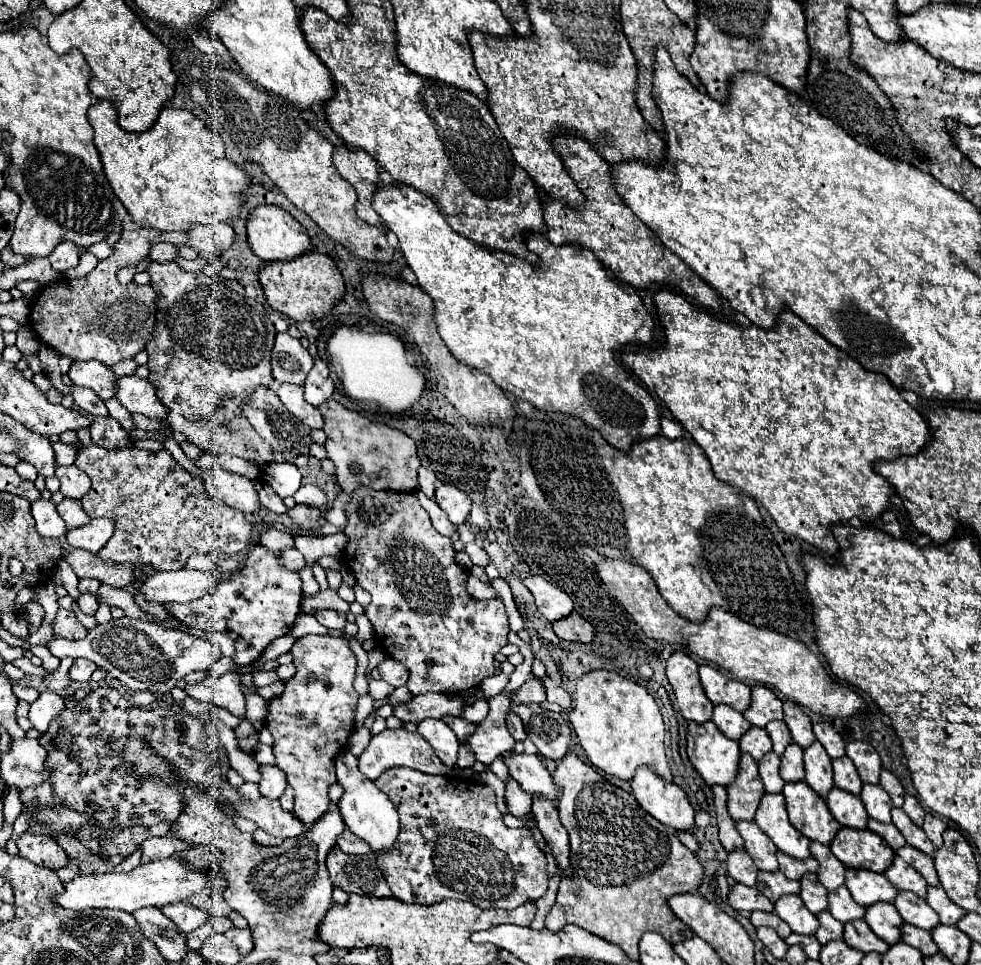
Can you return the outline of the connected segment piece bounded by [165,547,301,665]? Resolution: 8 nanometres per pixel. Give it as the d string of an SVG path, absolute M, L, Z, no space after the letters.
M253 547L249 551L247 567L241 569L233 579L219 583L209 593L205 593L201 599L195 599L191 603L169 603L165 609L183 625L197 629L197 631L217 631L227 633L235 643L235 663L237 665L251 665L255 663L265 647L285 635L297 615L301 605L301 579L299 573L287 571L281 567L275 559L277 555L263 549Z

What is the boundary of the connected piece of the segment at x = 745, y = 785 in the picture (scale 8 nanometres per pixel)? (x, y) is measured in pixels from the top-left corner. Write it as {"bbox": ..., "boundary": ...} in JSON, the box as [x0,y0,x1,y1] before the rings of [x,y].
{"bbox":[727,753,765,821],"boundary":[[[747,753],[741,755],[739,775],[735,783],[727,787],[727,793],[727,809],[733,821],[753,821],[759,801],[765,795],[765,787],[759,777],[757,763]]]}

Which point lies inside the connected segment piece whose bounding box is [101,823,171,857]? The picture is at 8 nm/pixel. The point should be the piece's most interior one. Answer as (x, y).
(123, 842)

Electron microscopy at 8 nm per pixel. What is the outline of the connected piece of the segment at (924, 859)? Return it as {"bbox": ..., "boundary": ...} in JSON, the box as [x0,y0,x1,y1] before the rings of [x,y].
{"bbox":[897,845,939,885],"boundary":[[[911,845],[901,847],[901,849],[897,851],[897,855],[899,855],[903,861],[907,861],[915,871],[919,871],[929,885],[939,885],[937,871],[935,871],[935,867],[933,867],[933,857],[929,857],[929,855],[925,855],[925,853],[917,851],[917,849],[911,847]]]}

